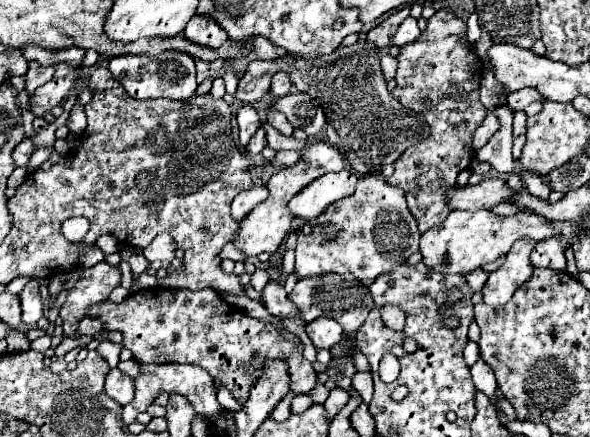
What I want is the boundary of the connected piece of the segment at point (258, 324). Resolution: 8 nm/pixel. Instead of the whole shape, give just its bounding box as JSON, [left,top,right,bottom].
[87,289,317,401]

